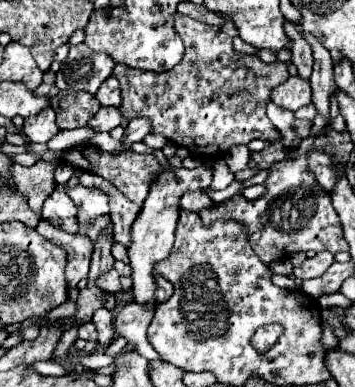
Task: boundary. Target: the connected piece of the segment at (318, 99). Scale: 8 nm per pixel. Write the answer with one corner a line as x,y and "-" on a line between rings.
301,31
301,35
307,39
307,43
311,43
313,49
313,57
315,57
315,65
313,65
313,75
311,75
311,89
313,89
313,105
317,109
317,113
325,119
329,119
329,99
335,93
337,85
333,81
333,61
331,61
331,53
319,43
319,39
315,39
315,35

